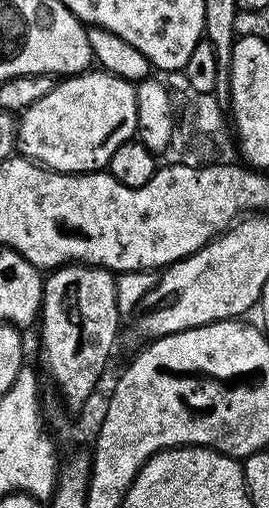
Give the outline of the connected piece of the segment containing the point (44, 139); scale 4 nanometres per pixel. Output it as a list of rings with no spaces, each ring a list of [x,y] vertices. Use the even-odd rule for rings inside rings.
[[[95,69],[57,80],[38,100],[25,106],[16,122],[16,140],[23,156],[59,173],[107,166],[115,133],[123,125],[136,124],[136,85],[116,73]]]

